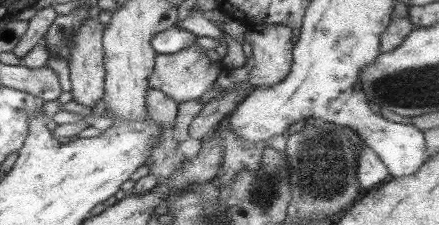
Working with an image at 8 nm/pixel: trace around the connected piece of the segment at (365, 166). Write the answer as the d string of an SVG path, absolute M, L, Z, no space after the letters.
M361 147L357 159L359 159L357 179L359 180L360 188L363 192L371 191L381 186L391 177L387 166L371 148Z

